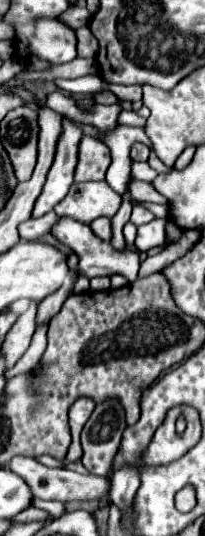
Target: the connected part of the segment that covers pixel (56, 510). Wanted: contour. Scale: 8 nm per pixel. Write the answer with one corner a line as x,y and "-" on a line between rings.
34,498
34,506
38,506
38,508
50,512
54,518
60,518
60,516
66,512
66,506
64,506
62,502
44,502
44,500

